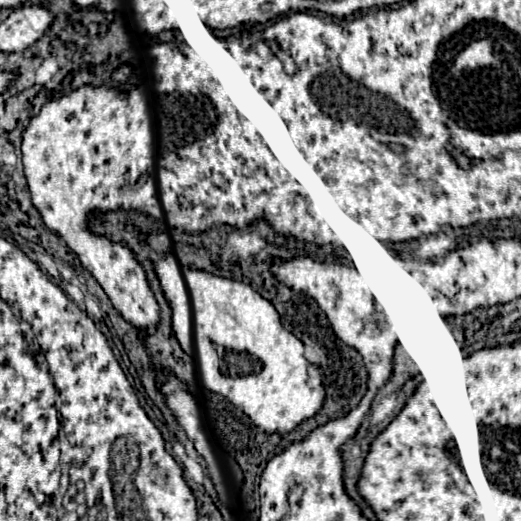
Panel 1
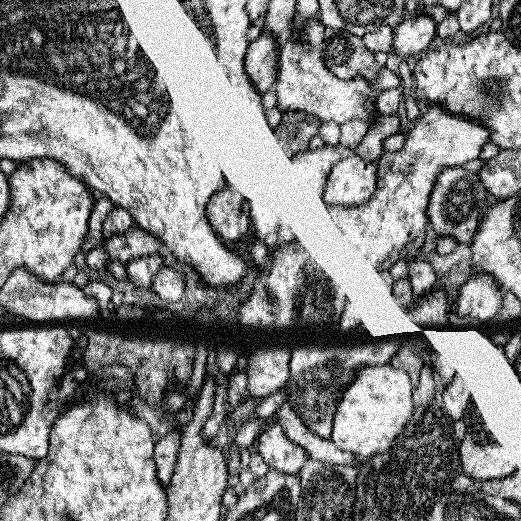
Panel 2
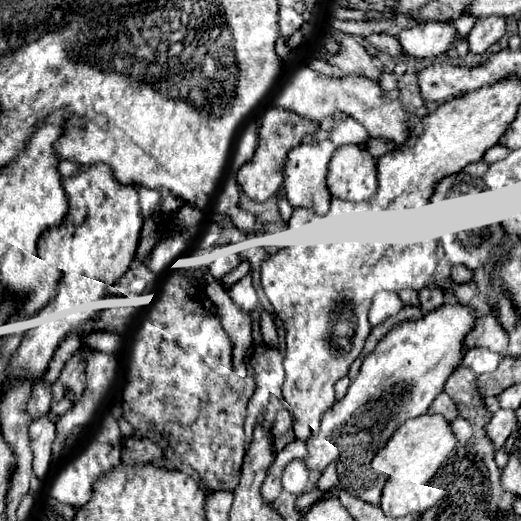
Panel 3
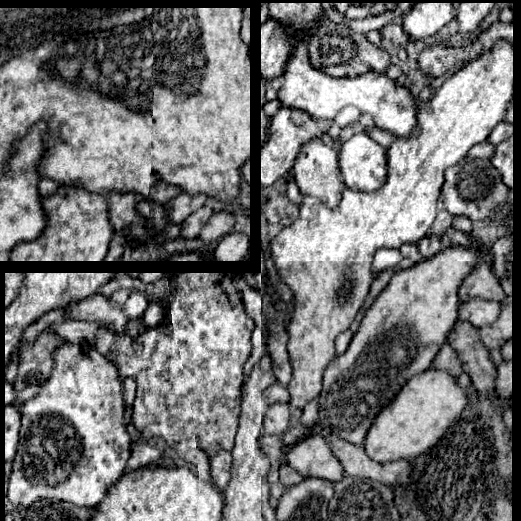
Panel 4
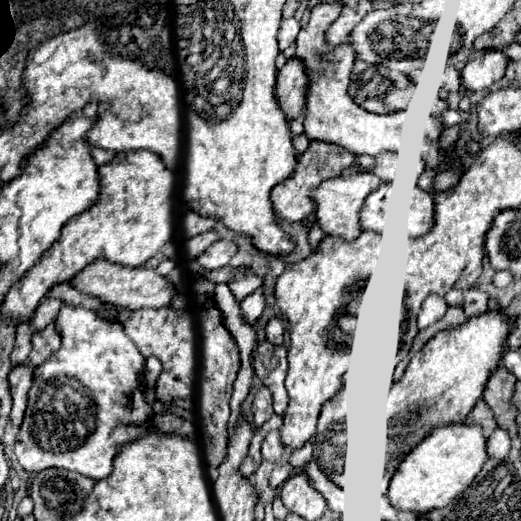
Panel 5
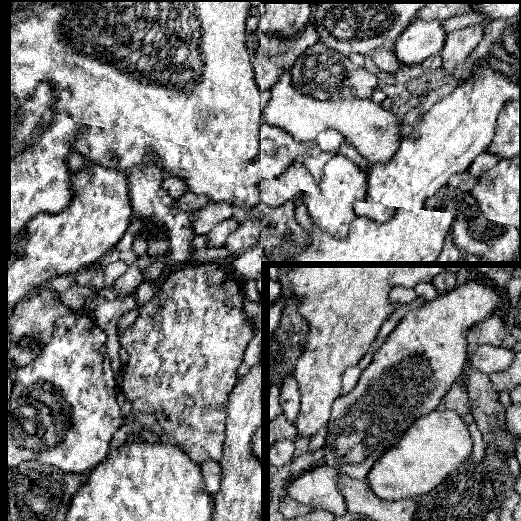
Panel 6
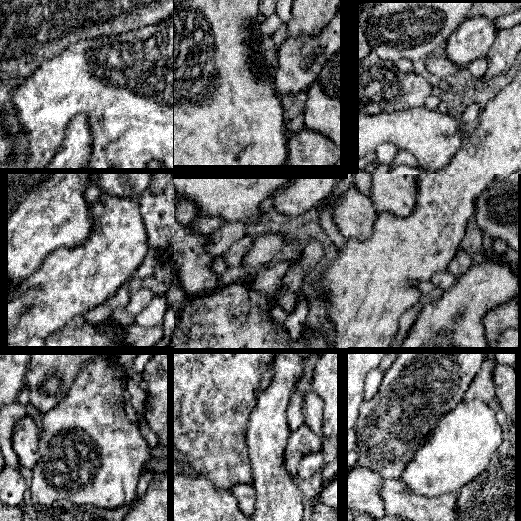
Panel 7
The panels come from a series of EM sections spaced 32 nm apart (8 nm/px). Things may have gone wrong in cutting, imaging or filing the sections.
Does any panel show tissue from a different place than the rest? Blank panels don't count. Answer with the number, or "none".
1

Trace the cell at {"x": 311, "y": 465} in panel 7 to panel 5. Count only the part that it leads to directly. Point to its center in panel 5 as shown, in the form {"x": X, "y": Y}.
{"x": 272, "y": 449}

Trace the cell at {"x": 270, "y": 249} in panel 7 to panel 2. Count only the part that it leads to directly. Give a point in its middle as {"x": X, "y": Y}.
{"x": 170, "y": 287}

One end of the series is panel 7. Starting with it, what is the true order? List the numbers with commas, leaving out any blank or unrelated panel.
7, 6, 4, 3, 5, 2

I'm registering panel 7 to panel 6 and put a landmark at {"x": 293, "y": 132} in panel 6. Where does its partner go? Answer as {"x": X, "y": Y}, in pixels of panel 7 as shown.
{"x": 332, "y": 135}

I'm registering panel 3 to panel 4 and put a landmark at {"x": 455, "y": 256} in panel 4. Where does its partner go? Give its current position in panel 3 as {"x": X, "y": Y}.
{"x": 459, "y": 307}

